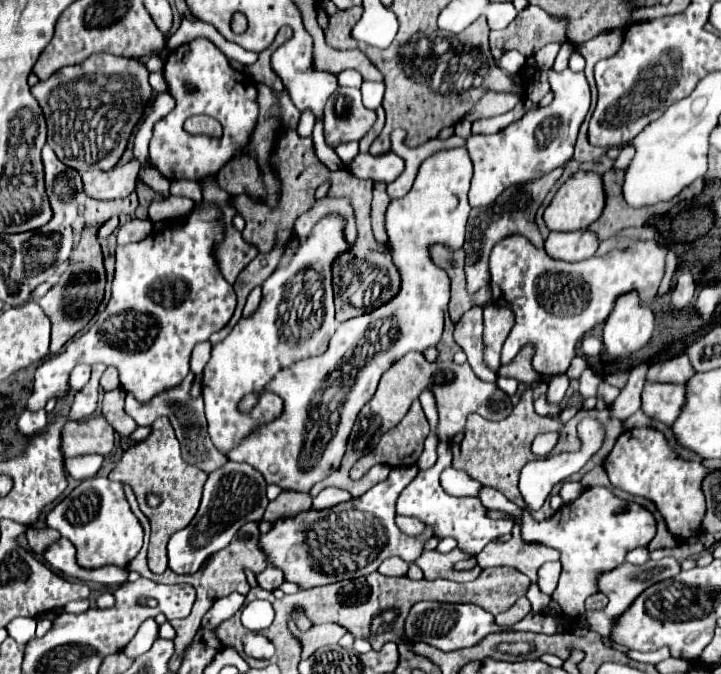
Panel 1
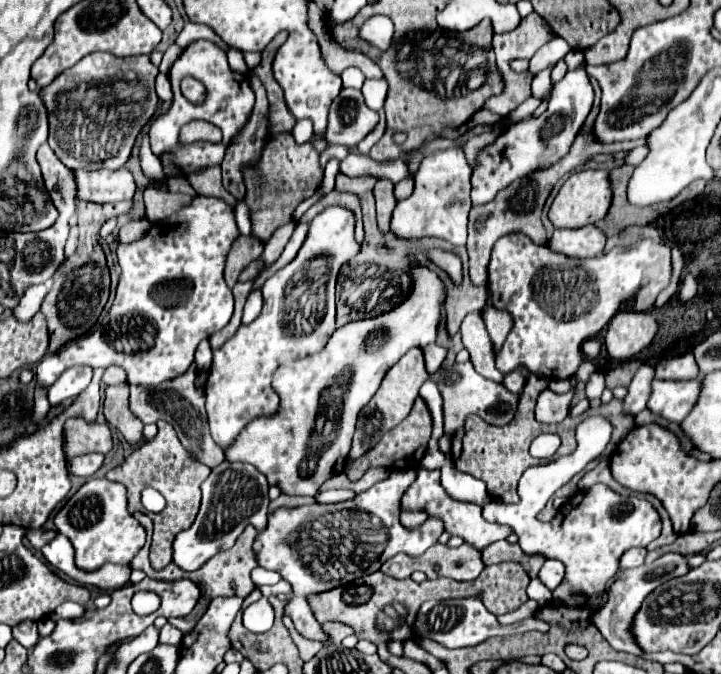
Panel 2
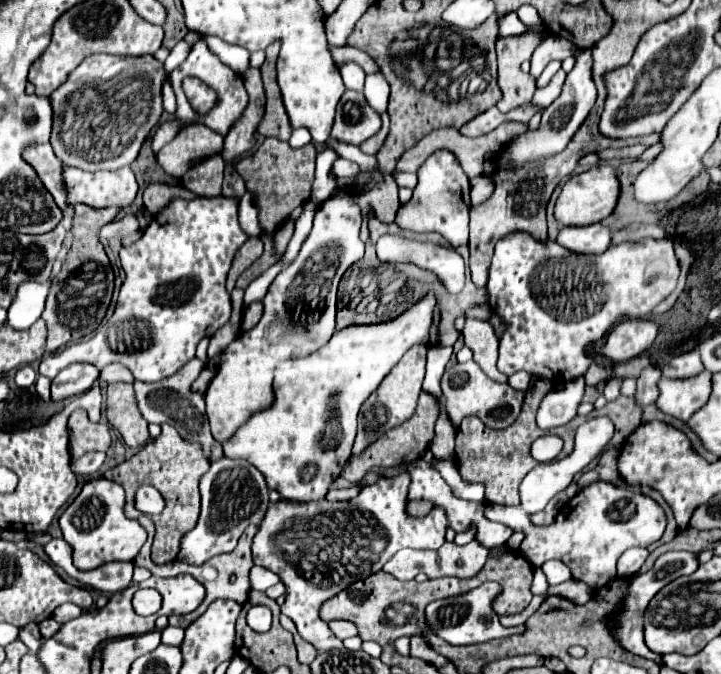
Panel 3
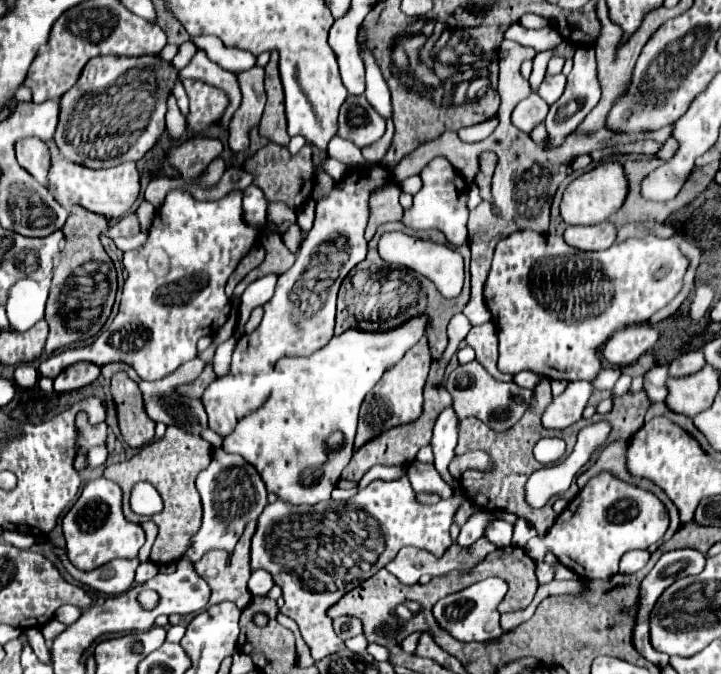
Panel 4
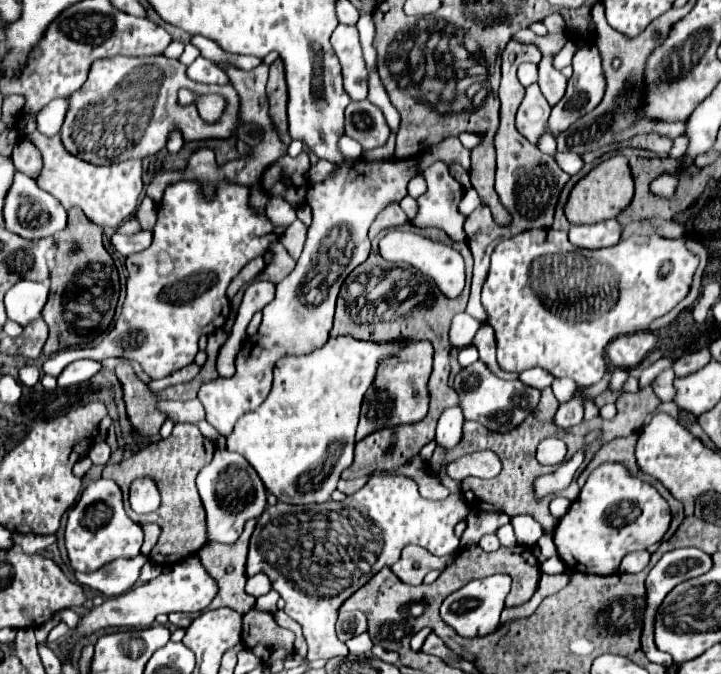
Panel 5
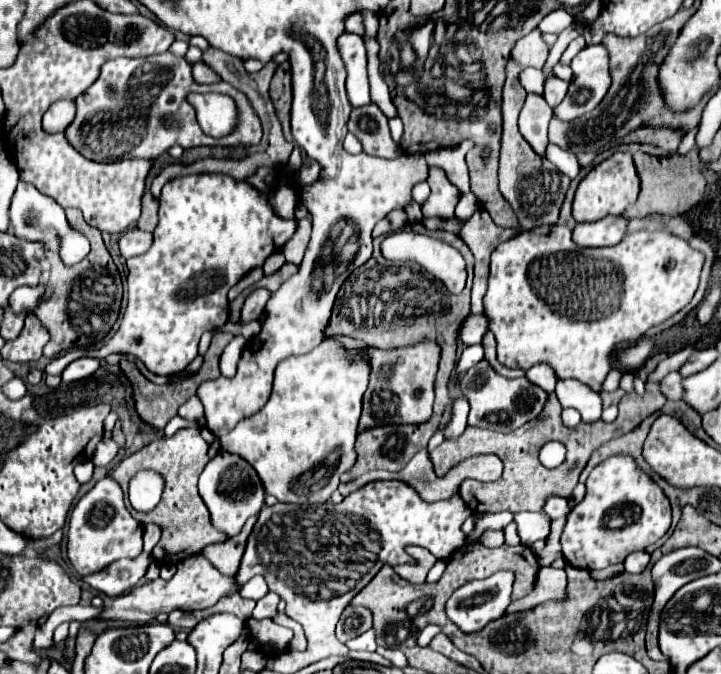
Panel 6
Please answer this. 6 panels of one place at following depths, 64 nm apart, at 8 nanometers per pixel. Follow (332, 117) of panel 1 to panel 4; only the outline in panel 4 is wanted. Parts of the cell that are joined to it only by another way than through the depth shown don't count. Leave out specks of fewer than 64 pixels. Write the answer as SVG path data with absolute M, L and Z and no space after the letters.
M348 96L338 116L338 136L366 146L378 140L386 130L384 118L368 104L364 96Z

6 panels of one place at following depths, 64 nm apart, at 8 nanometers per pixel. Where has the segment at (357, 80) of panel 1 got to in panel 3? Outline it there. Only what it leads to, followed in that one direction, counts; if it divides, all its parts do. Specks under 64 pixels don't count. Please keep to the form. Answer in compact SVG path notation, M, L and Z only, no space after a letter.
M354 62L346 64L340 68L340 74L342 74L342 80L344 80L344 86L350 88L350 90L362 90L364 86L364 70L360 66L356 66Z

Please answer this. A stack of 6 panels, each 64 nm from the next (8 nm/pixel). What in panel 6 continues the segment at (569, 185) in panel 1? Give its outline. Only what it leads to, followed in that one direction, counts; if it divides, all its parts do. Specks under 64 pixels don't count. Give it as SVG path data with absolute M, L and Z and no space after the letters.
M616 152L608 160L594 166L586 178L576 188L574 202L572 202L572 216L576 222L596 222L606 216L620 216L628 206L632 206L638 198L638 174L630 154Z

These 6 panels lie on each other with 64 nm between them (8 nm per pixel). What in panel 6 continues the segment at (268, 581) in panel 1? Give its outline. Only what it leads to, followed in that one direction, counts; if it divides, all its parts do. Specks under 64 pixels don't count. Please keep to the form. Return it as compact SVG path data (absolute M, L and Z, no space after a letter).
M254 576L252 580L248 580L242 586L242 596L244 598L252 598L252 600L260 600L264 594L268 594L268 584L262 576Z

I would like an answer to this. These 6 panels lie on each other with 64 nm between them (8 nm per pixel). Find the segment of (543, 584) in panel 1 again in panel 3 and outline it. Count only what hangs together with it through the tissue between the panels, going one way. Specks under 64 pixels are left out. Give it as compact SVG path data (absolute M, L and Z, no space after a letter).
M548 560L542 564L542 572L546 574L546 580L550 586L556 586L560 582L570 580L570 570L560 560Z

